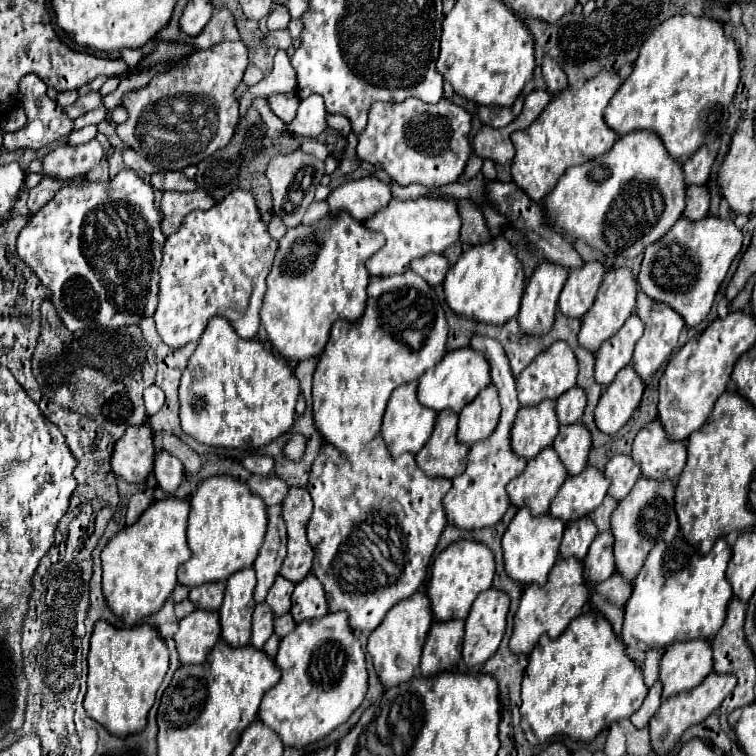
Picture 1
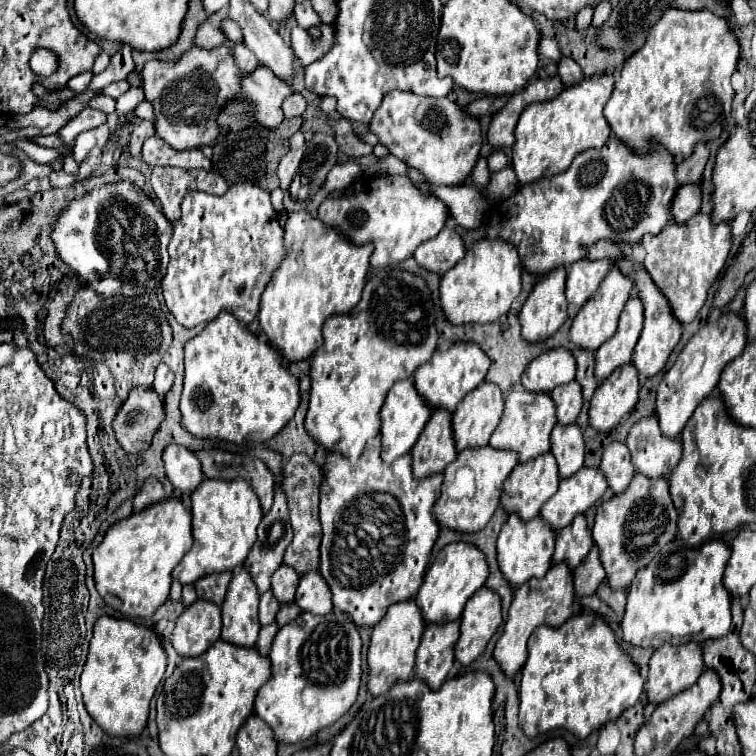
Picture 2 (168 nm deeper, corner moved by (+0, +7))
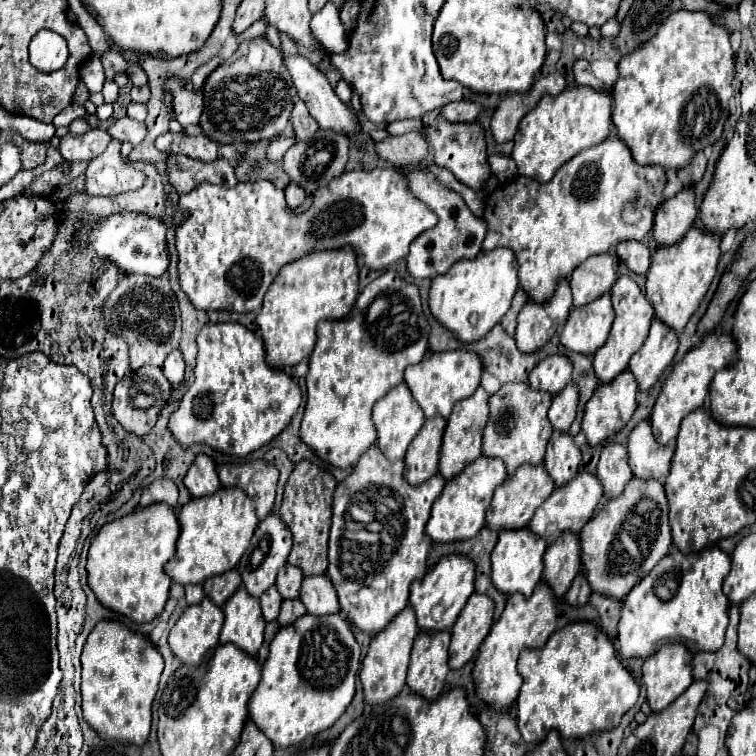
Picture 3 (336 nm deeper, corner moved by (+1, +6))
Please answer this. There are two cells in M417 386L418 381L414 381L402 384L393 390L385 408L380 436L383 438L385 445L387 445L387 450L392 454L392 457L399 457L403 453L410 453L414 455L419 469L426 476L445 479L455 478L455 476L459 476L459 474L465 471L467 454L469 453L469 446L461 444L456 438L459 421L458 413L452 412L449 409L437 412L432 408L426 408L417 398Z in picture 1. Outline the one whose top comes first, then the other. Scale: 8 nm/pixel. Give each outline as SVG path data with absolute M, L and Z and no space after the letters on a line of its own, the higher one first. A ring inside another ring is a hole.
M414 381L395 388L385 408L380 436L383 438L392 457L402 456L403 453L415 455L425 446L433 433L438 412L432 408L426 408L424 404L419 402L417 386L418 381Z
M439 411L433 433L414 457L426 476L452 479L465 471L469 446L457 441L458 413Z

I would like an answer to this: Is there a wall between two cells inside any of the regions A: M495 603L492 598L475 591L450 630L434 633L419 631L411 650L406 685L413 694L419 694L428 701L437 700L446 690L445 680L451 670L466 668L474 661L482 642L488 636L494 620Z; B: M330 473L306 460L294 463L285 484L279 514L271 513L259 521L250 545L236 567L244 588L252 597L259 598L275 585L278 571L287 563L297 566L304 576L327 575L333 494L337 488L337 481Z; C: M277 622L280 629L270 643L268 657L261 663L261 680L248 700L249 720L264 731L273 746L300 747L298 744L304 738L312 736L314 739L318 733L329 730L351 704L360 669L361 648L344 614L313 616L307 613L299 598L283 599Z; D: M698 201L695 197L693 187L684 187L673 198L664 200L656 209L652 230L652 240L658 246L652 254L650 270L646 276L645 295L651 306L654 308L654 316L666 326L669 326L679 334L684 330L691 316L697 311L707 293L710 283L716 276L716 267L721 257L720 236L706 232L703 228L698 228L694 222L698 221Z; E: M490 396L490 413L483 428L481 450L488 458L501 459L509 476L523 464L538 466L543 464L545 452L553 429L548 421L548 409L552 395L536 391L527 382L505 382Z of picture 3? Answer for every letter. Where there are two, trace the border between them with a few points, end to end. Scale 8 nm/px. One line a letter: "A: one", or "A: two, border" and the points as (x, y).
A: two, border (450, 630), (447, 661), (447, 666), (450, 670)
B: two, border (279, 514), (280, 519), (289, 529), (292, 538), (287, 562)
C: two, border (307, 613), (304, 613), (292, 623), (280, 627)
D: two, border (693, 224), (677, 242), (658, 247)
E: one

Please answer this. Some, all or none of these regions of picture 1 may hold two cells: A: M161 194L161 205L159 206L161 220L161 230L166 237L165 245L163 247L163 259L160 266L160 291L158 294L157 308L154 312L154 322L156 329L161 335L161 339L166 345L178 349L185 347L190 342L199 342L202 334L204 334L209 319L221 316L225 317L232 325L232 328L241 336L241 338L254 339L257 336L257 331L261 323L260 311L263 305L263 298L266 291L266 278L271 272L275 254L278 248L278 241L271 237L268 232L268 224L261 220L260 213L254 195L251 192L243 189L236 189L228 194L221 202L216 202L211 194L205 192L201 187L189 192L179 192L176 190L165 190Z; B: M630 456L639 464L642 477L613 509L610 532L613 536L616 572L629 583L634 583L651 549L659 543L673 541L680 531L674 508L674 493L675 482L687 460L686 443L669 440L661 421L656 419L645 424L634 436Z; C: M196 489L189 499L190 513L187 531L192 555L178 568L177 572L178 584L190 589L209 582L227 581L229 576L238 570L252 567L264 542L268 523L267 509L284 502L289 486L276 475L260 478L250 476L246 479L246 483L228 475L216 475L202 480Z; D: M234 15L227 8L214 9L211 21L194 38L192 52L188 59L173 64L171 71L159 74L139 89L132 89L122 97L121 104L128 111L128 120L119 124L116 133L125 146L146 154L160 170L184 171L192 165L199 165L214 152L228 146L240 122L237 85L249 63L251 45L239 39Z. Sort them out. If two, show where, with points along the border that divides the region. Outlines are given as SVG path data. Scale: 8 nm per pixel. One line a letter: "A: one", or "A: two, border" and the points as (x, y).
A: two, border (216, 203), (207, 209), (193, 209), (182, 220), (177, 229), (166, 237)
B: two, border (642, 477), (667, 479), (674, 482)
C: two, border (246, 483), (245, 485), (259, 497), (267, 508)
D: two, border (238, 39), (220, 41), (206, 49), (199, 49), (193, 46)

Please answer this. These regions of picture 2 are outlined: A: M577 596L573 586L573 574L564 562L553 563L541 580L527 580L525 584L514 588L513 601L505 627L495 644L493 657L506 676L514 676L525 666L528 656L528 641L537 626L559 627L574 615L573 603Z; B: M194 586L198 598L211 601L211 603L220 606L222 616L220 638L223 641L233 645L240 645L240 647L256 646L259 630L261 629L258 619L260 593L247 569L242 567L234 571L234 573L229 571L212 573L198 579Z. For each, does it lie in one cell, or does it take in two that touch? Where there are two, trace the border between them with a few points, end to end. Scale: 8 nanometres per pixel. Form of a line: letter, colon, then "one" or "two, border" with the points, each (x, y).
A: one
B: two, border (233, 573), (226, 590), (220, 606)

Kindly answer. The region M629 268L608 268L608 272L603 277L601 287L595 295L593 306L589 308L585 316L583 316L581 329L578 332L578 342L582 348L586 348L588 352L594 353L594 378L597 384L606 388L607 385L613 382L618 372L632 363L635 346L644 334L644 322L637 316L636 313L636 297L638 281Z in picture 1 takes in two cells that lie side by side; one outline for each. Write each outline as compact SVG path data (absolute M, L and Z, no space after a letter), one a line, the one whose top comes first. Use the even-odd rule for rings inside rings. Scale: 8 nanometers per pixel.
M608 268L603 277L601 287L595 295L593 306L583 316L581 329L578 332L578 342L590 353L597 353L601 344L614 336L623 327L627 318L636 313L636 297L638 281L629 268Z
M633 313L613 337L601 344L594 353L594 378L597 384L606 388L621 369L632 363L635 346L642 334L644 322L637 313Z

